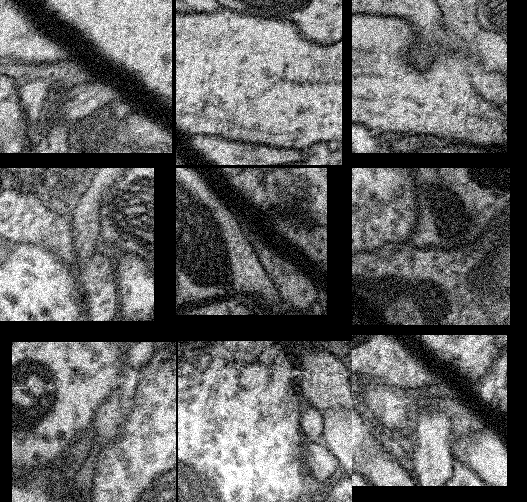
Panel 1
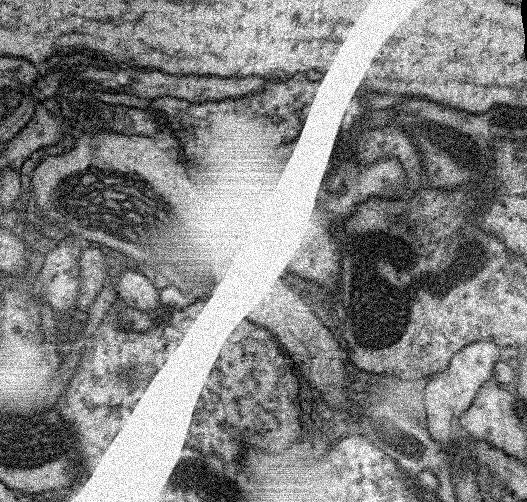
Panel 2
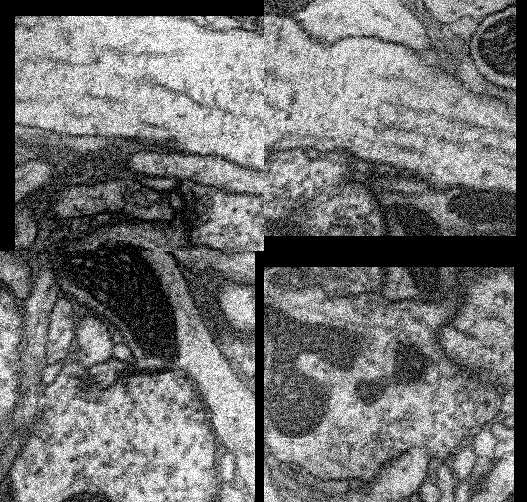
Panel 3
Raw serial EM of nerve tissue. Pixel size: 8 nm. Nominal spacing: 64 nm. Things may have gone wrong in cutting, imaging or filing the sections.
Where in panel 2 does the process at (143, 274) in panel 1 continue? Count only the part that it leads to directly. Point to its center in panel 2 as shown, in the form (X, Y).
(141, 294)

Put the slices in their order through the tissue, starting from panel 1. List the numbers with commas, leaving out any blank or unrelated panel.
1, 3, 2

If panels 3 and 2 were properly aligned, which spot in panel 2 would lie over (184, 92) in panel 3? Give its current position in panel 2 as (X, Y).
(150, 7)

